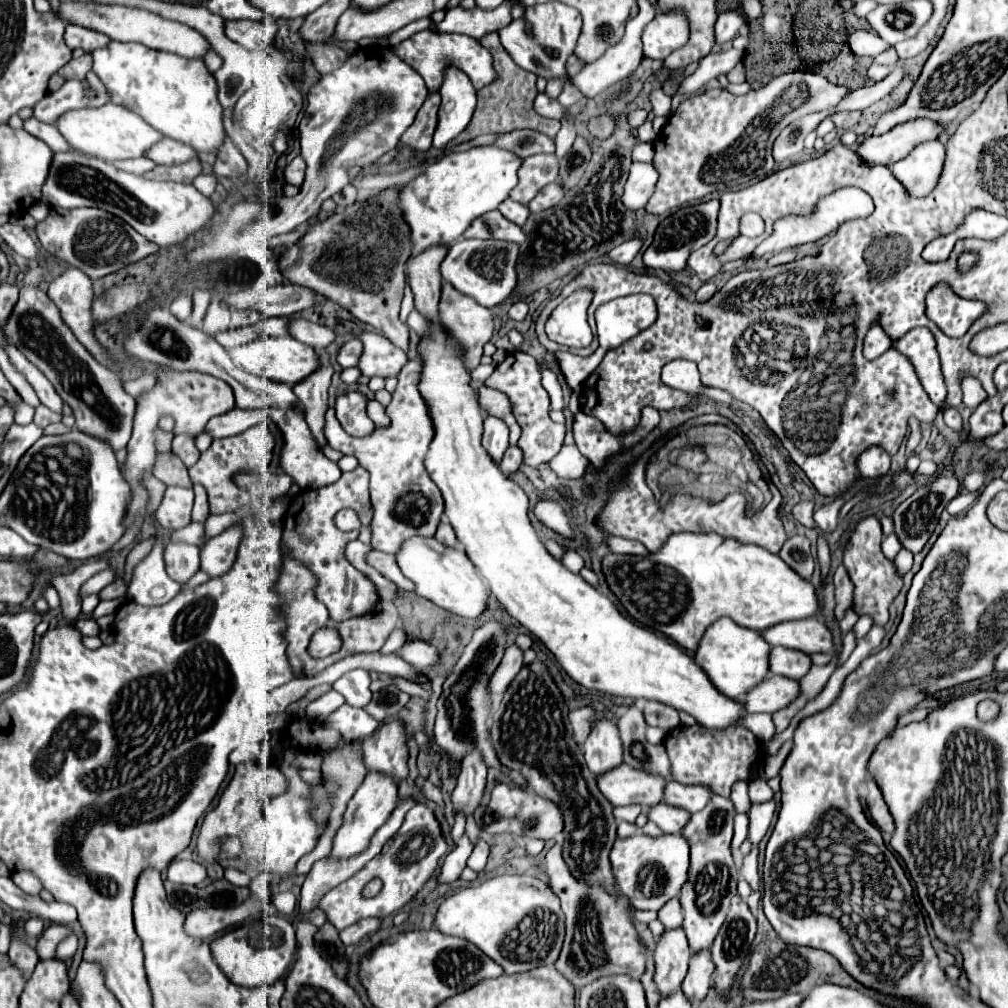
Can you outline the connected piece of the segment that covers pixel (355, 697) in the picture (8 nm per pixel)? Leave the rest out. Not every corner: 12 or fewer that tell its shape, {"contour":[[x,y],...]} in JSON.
{"contour":[[364,669],[338,679],[338,693],[352,707],[364,707],[372,691]]}

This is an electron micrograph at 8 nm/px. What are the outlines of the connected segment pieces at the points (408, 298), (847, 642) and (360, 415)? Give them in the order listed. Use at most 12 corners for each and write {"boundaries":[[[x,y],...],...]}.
{"boundaries":[[[410,287],[404,291],[402,311],[402,323],[406,323],[408,315],[414,309],[414,295]],[[854,631],[844,635],[844,649],[838,657],[838,666],[850,657],[856,647]],[[344,393],[334,406],[336,419],[348,435],[374,431],[362,393]]]}

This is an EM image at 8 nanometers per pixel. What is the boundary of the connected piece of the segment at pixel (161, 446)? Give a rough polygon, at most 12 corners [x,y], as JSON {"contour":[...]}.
{"contour":[[156,429],[156,449],[160,453],[172,451],[174,434]]}

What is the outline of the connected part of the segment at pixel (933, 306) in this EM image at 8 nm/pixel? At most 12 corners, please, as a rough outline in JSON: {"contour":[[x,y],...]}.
{"contour":[[940,283],[926,297],[926,315],[962,337],[988,311]]}

